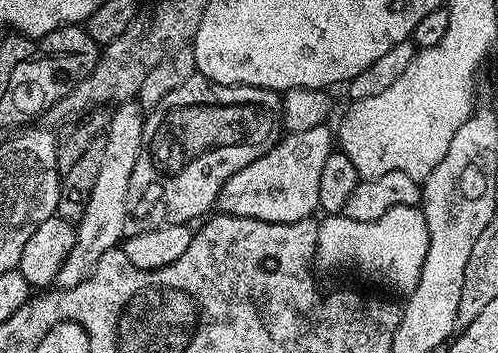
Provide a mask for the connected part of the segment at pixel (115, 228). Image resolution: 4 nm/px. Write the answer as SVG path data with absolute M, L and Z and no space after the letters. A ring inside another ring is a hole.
M138 102L120 103L111 111L111 120L101 139L103 156L101 169L97 169L97 181L93 181L93 193L85 205L85 213L75 228L73 249L69 249L69 257L65 257L65 265L61 265L59 287L72 287L85 281L95 272L97 261L105 257L105 253L116 250L129 227L129 177L133 177L133 165L137 165L137 153L141 153L141 137L143 136L144 108Z

